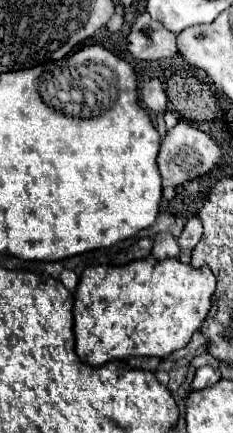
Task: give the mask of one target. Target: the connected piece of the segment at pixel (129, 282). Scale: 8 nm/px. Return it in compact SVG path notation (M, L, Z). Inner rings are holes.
M147 256L125 266L89 266L73 294L75 352L89 366L129 356L165 358L183 348L201 328L213 290L215 276L209 268L193 268L177 258L157 260Z

